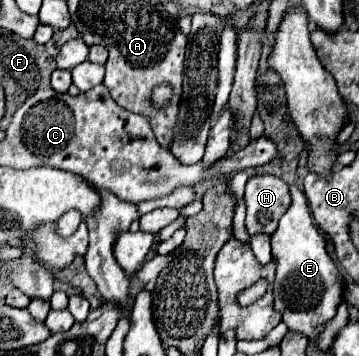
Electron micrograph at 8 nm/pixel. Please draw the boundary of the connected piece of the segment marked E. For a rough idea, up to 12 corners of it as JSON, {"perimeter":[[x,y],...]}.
{"perimeter":[[306,195],[272,233],[274,307],[314,337],[342,301]]}

